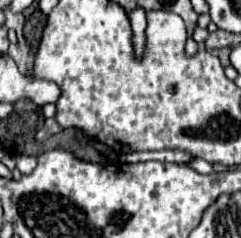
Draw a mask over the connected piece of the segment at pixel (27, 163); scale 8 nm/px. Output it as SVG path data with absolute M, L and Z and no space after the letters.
M18 155L16 157L16 167L20 173L32 173L34 167L36 167L36 157L30 157L30 155Z

